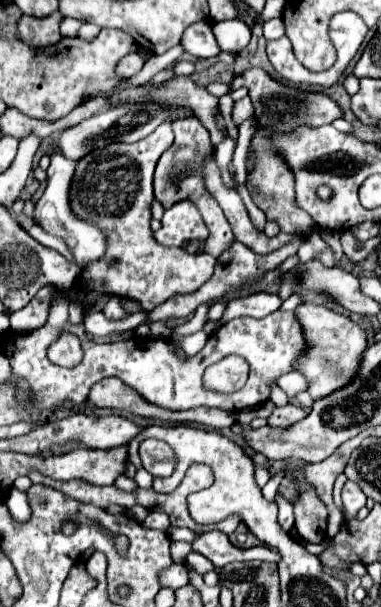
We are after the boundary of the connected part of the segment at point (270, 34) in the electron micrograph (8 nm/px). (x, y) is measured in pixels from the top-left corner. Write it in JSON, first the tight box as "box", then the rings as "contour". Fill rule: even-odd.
{"box":[263,18,285,40],"contour":[[[281,18],[271,19],[263,24],[263,36],[266,40],[273,40],[285,34],[285,27]]]}

